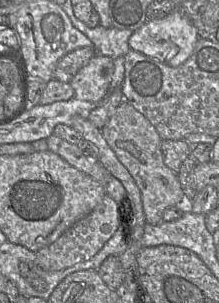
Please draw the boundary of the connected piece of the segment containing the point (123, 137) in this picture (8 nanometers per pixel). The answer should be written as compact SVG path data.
M123 100L100 130L140 190L146 223L152 225L161 223L163 212L167 207L185 203L185 194L177 174L164 163L162 138L150 121L133 105Z

